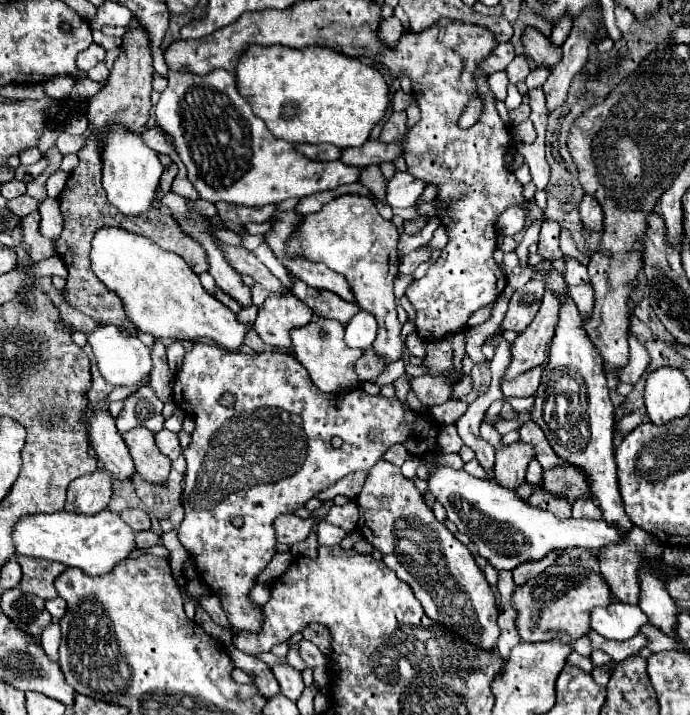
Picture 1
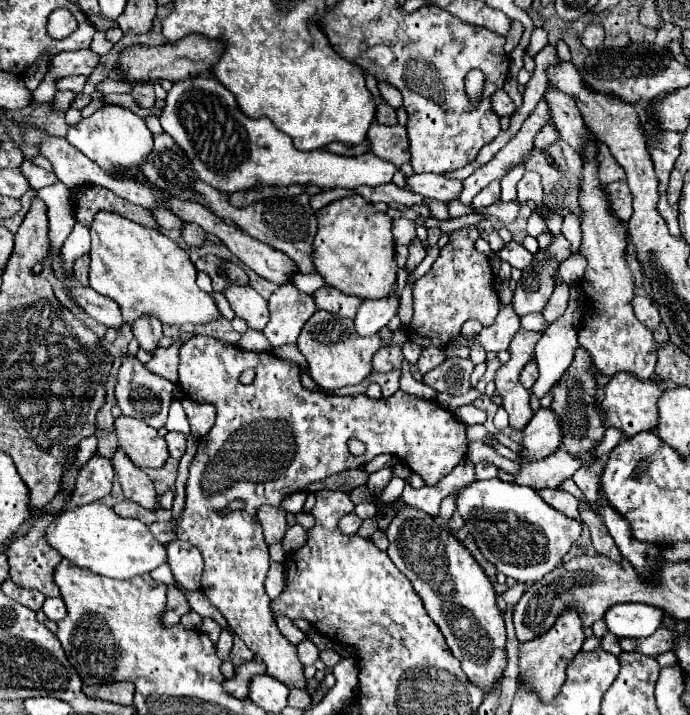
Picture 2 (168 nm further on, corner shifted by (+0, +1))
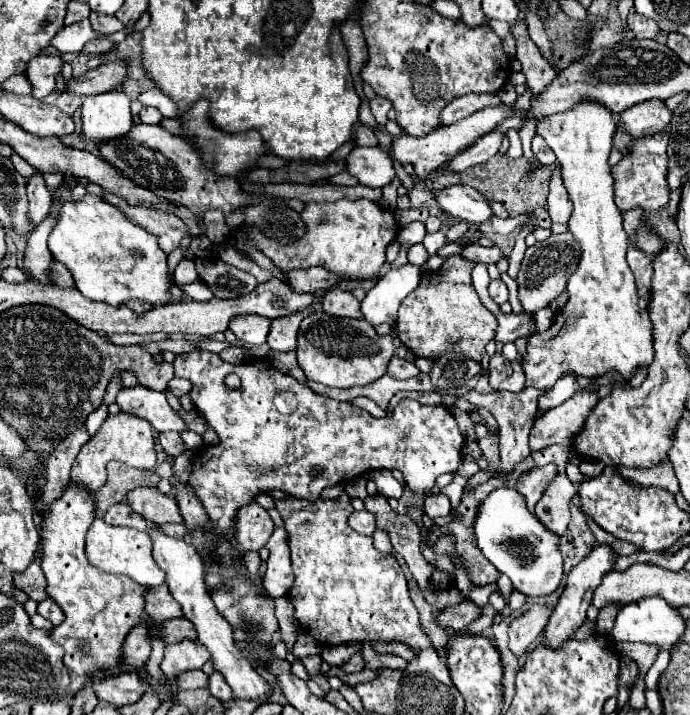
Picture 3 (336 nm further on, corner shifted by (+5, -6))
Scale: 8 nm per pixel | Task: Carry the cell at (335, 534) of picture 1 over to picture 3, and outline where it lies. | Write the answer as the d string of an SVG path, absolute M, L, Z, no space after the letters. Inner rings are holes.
M354 511L348 519L348 525L360 535L372 535L374 533L374 515L368 511Z

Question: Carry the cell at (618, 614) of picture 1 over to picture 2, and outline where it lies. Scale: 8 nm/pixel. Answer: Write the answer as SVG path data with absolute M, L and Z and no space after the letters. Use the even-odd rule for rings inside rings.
M615 604L605 614L605 622L619 638L646 638L661 625L664 613L661 608L649 604Z

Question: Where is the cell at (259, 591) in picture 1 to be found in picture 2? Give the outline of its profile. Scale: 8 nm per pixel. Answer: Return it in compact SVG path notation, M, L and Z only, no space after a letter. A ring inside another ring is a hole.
M271 562L271 568L267 572L265 578L265 590L269 594L269 598L277 598L285 588L285 568L281 562Z

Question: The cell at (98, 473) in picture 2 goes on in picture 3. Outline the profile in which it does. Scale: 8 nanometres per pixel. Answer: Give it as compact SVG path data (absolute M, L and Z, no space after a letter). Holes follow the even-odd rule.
M128 413L108 415L102 423L96 437L92 437L78 453L70 481L76 483L76 487L84 487L84 491L96 493L106 482L106 463L110 459L122 459L122 463L132 465L136 469L152 469L156 465L156 451L154 451L154 431L146 419L138 419Z

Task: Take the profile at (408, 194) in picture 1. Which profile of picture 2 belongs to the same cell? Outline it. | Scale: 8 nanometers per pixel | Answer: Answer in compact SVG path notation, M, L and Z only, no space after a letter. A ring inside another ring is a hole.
M413 174L407 180L407 188L411 192L417 192L417 194L423 194L427 198L449 204L453 200L459 200L463 180L447 178L443 174Z

